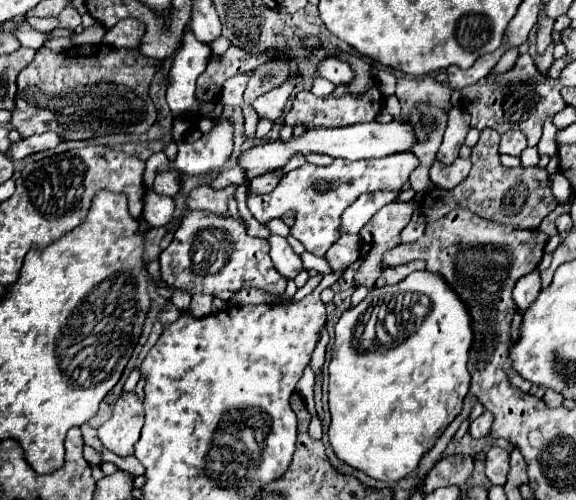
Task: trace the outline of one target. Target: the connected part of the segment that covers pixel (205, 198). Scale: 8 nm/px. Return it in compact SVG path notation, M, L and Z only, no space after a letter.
M201 185L193 189L187 197L187 207L189 209L205 209L211 213L227 213L227 201L235 195L235 185L229 185L221 191L213 191L207 185Z

